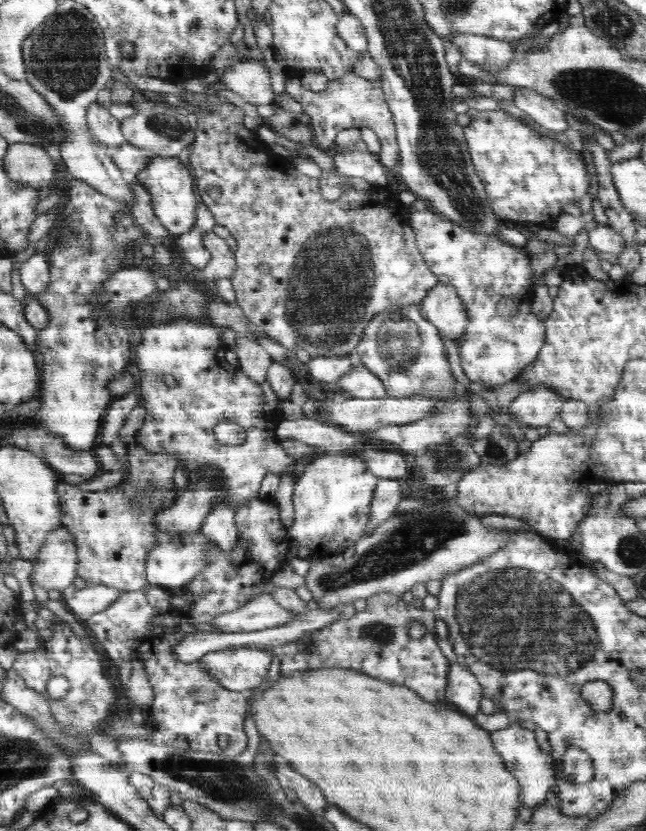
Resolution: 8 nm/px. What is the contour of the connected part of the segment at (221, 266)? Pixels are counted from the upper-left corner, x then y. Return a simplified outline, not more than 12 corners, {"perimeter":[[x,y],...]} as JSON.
{"perimeter":[[212,231],[202,239],[212,258],[199,277],[231,277],[236,258],[226,241]]}

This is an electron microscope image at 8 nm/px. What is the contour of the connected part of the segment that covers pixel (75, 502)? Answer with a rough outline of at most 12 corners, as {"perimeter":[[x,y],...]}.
{"perimeter":[[127,444],[129,476],[89,492],[57,484],[76,578],[148,588],[154,514],[173,454]]}

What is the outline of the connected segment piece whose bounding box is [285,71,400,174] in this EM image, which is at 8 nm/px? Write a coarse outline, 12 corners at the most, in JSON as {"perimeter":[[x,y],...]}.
{"perimeter":[[350,71],[324,91],[285,79],[311,119],[314,145],[333,151],[342,130],[370,128],[395,173],[397,129],[380,81]]}

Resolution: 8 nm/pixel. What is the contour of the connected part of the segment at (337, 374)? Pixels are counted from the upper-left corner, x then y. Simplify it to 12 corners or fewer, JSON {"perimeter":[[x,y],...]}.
{"perimeter":[[355,353],[316,356],[307,364],[312,380],[330,391],[361,364]]}

